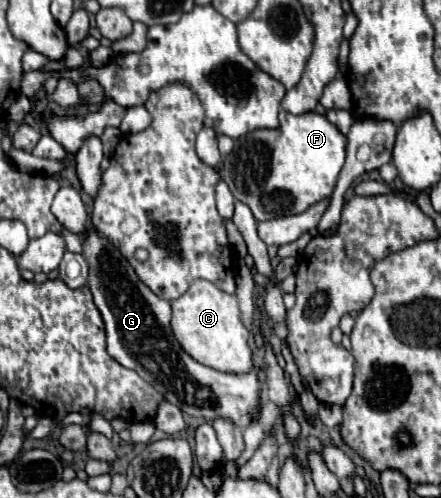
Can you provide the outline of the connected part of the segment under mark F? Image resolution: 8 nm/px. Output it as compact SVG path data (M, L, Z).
M280 111L280 125L276 129L254 129L234 141L232 153L224 157L220 175L230 187L232 195L252 209L256 221L268 221L282 215L298 215L304 213L312 203L332 195L338 173L346 161L346 145L346 135L324 115L318 115L316 111L302 115Z

